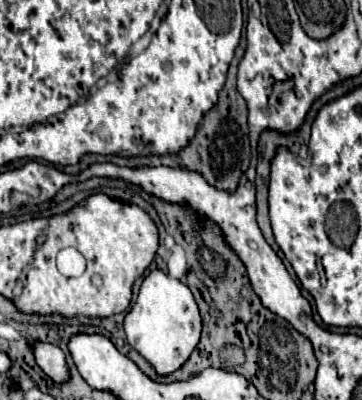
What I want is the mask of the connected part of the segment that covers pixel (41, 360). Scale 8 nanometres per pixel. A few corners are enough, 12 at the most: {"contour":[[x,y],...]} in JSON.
{"contour":[[34,342],[36,364],[54,380],[68,380],[64,352]]}

